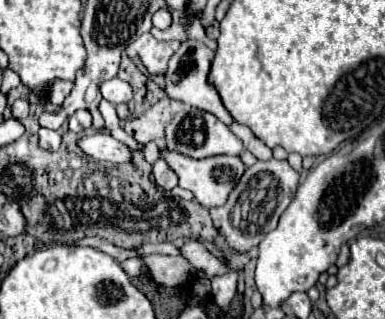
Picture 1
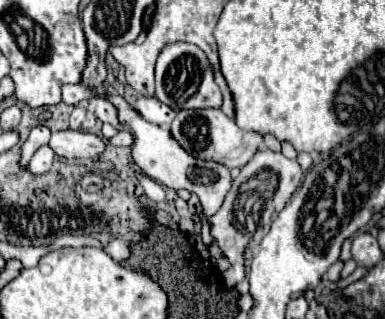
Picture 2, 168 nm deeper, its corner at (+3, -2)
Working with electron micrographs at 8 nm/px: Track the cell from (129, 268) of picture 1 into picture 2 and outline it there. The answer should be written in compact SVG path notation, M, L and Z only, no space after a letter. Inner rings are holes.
M112 238L108 242L108 246L104 248L108 256L112 256L116 262L126 262L130 258L130 248L128 248L128 242L124 242L122 238Z

